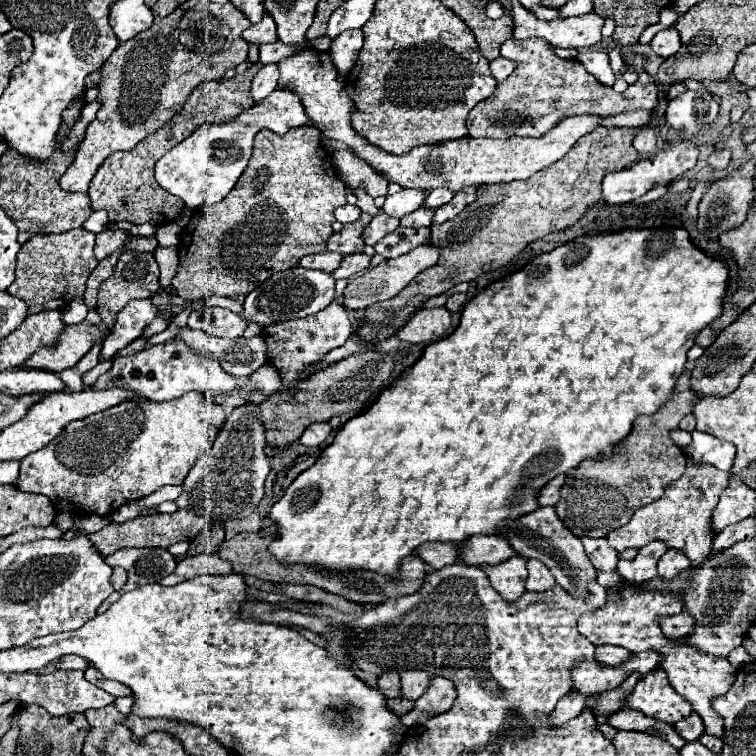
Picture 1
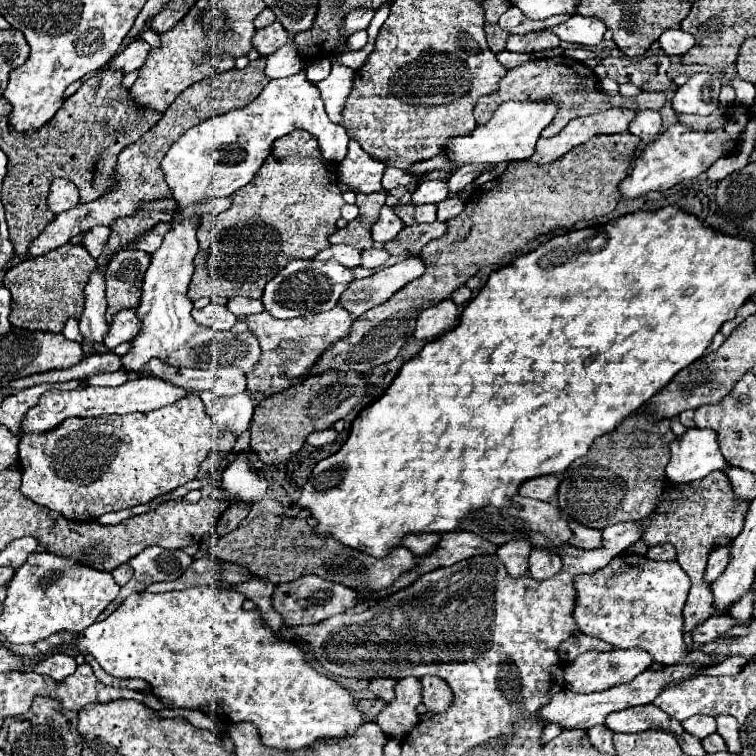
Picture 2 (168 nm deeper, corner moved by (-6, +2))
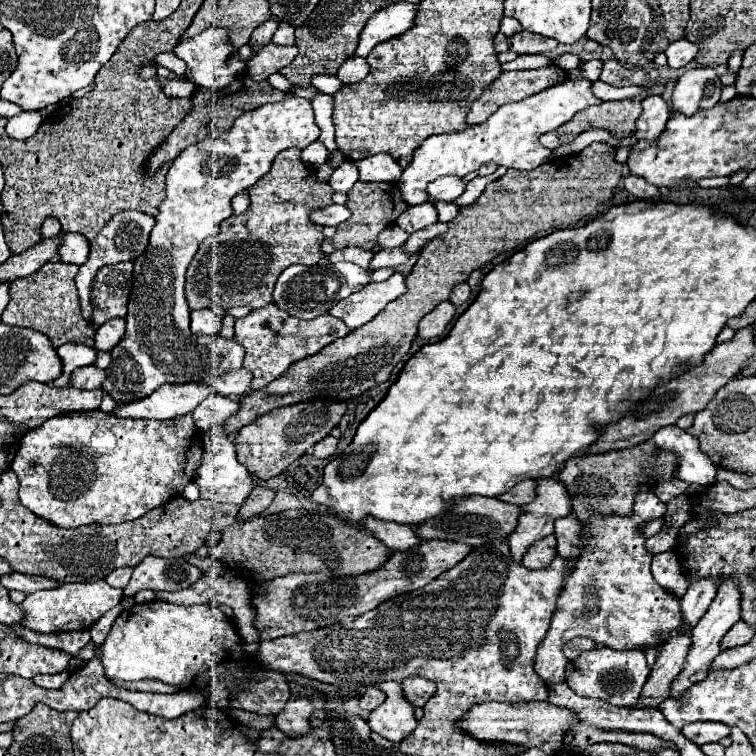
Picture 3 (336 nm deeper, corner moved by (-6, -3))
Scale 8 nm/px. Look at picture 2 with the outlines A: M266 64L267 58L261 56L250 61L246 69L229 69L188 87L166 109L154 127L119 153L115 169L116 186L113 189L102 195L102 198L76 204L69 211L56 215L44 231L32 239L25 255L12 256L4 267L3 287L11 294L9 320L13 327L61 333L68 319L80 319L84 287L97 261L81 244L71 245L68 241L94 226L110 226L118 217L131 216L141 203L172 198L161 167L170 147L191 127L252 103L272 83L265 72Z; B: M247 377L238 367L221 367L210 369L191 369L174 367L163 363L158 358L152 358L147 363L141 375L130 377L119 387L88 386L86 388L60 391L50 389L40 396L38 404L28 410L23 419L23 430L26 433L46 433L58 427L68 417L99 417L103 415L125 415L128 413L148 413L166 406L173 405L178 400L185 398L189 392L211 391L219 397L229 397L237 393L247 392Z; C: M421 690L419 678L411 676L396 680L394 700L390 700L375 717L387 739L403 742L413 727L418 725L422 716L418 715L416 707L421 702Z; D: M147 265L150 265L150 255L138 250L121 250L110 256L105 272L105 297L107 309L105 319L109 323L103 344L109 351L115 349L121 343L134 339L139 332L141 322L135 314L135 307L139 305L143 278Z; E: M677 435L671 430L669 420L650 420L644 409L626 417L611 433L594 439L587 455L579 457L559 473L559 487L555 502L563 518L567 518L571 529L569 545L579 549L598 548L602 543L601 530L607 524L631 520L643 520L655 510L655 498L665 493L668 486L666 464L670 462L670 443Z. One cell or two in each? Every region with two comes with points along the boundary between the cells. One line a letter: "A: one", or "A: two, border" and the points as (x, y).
A: two, border (68, 243), (66, 242), (37, 257), (26, 258), (5, 272)
B: two, border (140, 375), (157, 376), (182, 386), (189, 391)
C: one
D: two, border (134, 309), (126, 308), (120, 310), (110, 320), (109, 324)
E: two, border (568, 520), (572, 519), (582, 522), (587, 526), (600, 530)

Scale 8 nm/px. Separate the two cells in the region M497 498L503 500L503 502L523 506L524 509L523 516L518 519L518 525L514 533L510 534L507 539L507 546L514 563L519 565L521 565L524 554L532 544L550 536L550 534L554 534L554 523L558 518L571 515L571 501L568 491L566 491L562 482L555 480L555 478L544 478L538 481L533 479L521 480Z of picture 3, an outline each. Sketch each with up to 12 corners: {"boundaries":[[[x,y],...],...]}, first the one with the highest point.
{"boundaries":[[[538,480],[536,499],[523,506],[507,539],[521,565],[532,544],[554,534],[558,518],[571,515],[562,482]],[[521,480],[497,498],[525,506],[536,499],[537,480]]]}

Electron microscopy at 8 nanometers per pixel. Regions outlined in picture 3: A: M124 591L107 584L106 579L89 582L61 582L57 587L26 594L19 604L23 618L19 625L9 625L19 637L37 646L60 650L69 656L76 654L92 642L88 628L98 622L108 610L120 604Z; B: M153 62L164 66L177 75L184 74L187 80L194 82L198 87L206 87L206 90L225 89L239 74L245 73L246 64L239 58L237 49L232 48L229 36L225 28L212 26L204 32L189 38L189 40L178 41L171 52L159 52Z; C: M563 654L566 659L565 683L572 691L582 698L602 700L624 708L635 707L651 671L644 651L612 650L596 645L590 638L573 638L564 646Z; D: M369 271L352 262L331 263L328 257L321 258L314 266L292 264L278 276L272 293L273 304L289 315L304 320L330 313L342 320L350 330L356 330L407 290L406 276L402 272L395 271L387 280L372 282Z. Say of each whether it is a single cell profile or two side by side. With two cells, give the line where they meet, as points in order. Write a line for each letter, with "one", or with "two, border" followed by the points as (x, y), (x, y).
A: two, border (18, 626), (23, 626), (37, 633), (73, 630), (87, 631)
B: two, border (173, 51), (186, 65), (184, 73)
C: two, border (597, 646), (582, 651), (573, 659), (566, 661)
D: two, border (370, 280), (360, 289), (344, 297), (330, 312)

